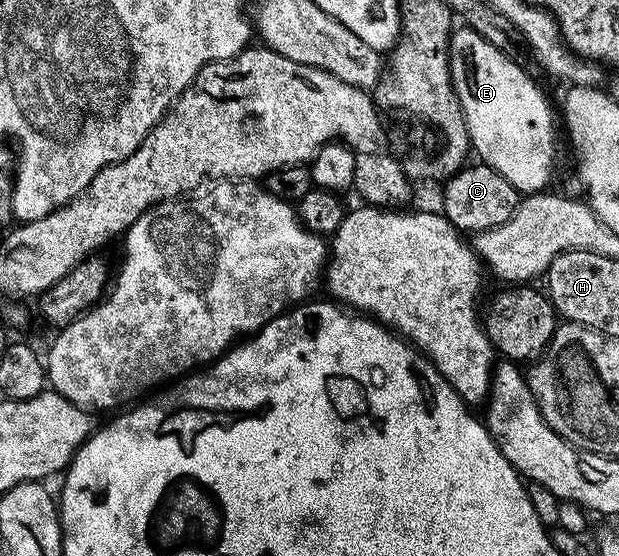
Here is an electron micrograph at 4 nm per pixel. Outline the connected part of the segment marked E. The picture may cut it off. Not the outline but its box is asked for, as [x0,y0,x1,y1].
[450,25,557,196]

